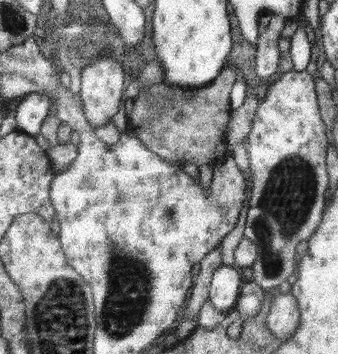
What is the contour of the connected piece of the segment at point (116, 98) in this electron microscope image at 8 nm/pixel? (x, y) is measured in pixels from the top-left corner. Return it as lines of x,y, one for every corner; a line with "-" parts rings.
106,57
81,69
81,75
76,82
80,86
78,94
82,98
86,117
94,127
106,125
120,111
120,103
125,99
126,78
122,63

